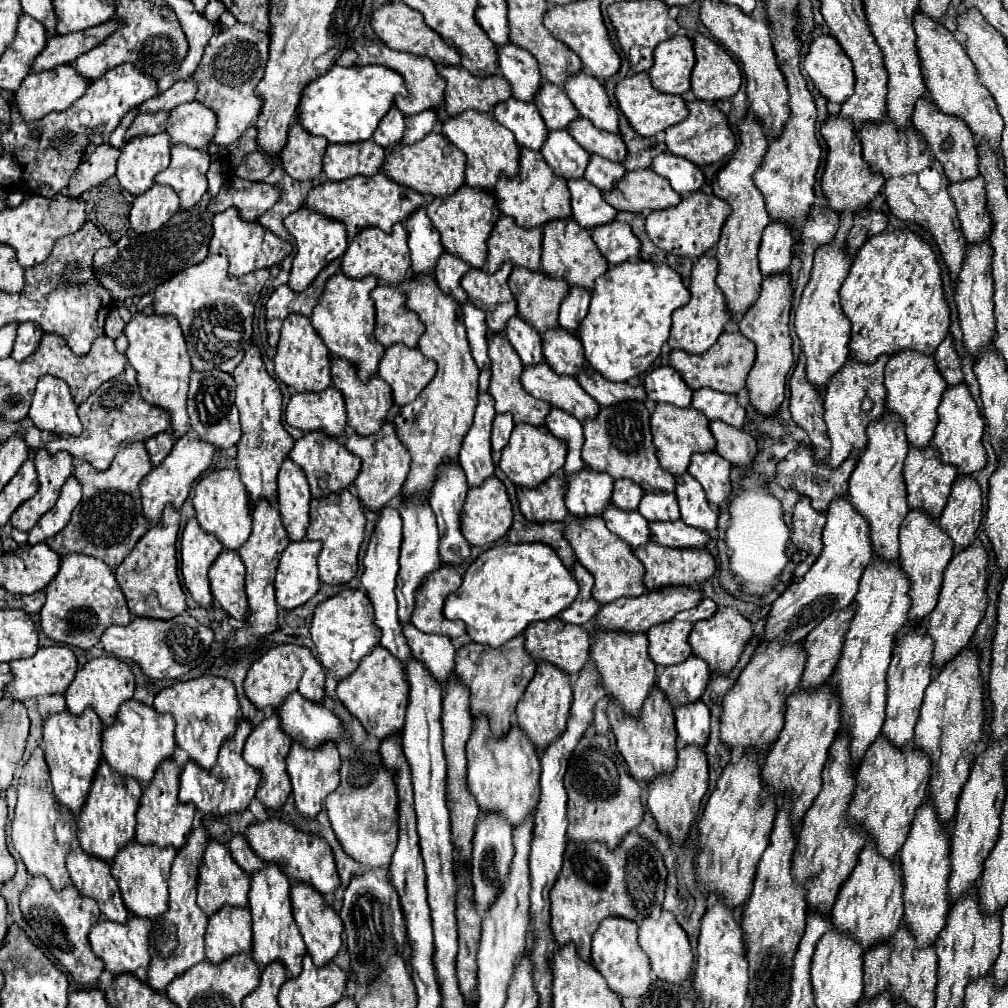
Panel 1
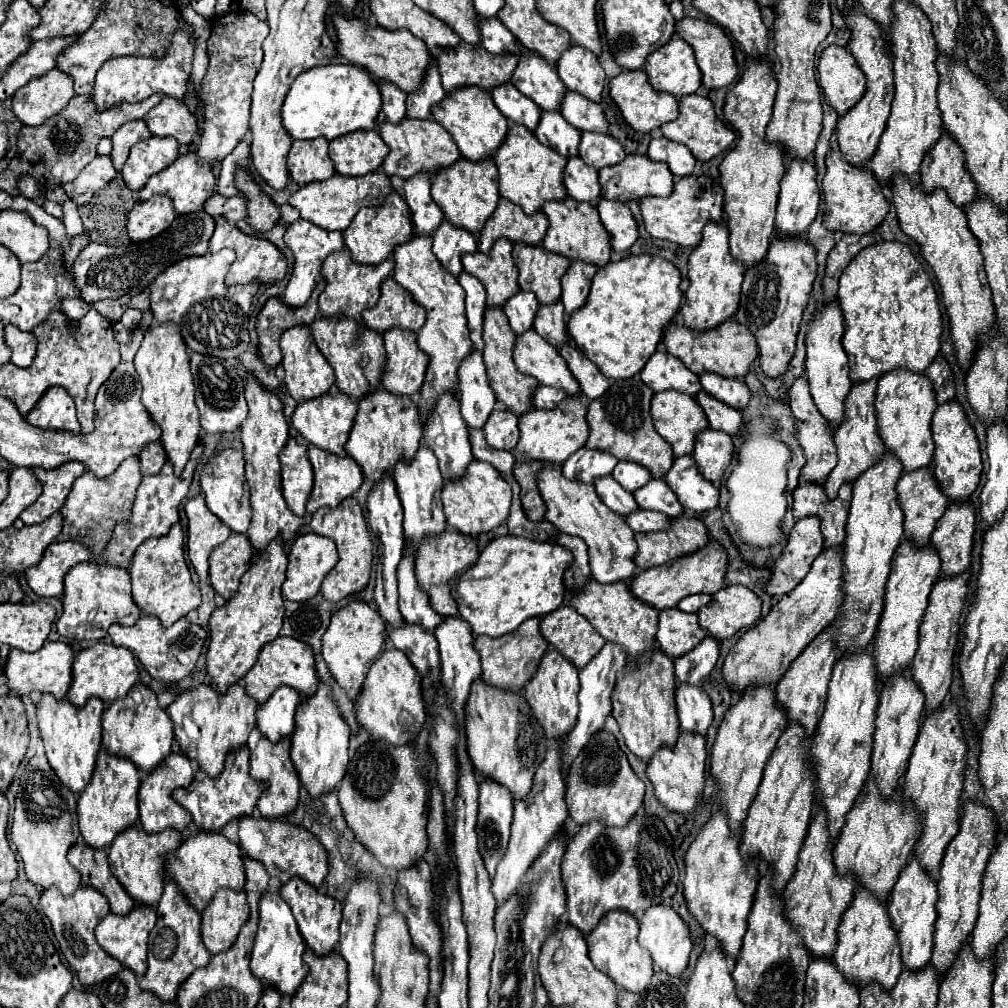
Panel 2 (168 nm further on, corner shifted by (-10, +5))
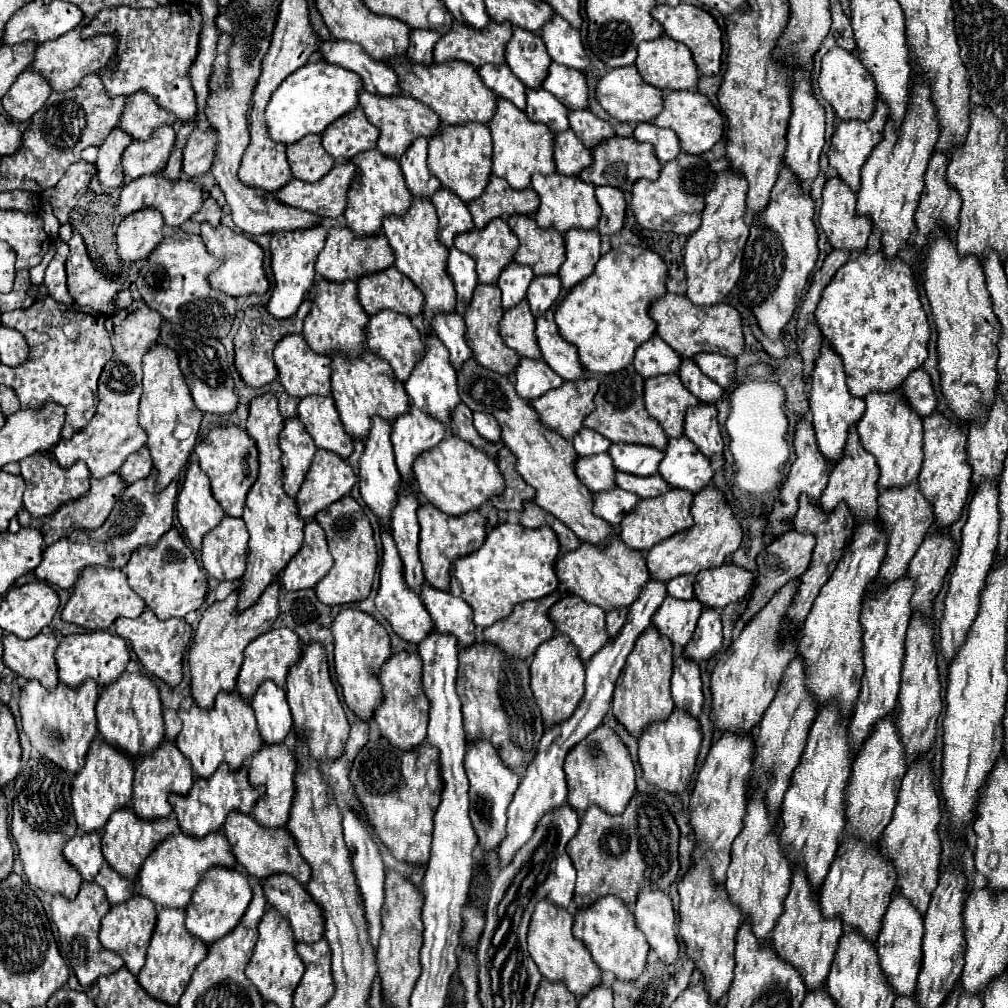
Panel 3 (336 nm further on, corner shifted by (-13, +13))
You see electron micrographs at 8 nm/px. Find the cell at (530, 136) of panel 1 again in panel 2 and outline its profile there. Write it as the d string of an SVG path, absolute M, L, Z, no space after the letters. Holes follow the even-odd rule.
M510 82L492 88L490 94L492 94L492 100L498 106L498 110L510 122L518 122L518 124L526 126L528 130L536 128L536 122L540 120L540 108L530 98L520 94Z

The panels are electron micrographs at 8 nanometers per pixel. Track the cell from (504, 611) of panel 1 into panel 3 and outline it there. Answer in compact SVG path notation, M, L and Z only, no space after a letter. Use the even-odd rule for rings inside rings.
M499 524L493 528L483 546L453 564L453 576L459 584L451 584L451 594L463 598L475 612L475 626L491 626L505 620L515 604L539 600L553 594L559 586L555 562L559 558L557 534L543 528L525 528L521 524Z

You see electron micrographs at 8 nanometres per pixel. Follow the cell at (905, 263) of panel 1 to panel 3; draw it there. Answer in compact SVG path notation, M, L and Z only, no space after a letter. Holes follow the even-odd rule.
M883 250L875 254L861 252L857 258L843 264L829 282L829 286L823 290L823 298L819 302L815 318L823 338L827 338L835 352L843 358L847 386L853 396L865 398L871 390L893 390L903 384L909 372L917 370L927 360L927 342L931 326L921 302L917 278L913 274L913 268L905 260L901 260L899 256L887 258Z

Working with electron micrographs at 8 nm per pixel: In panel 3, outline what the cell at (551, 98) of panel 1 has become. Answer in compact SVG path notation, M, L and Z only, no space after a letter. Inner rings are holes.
M523 28L513 30L505 58L511 72L527 88L539 90L543 86L543 78L547 78L547 66L551 66L551 56L547 54L547 48L537 34L531 34Z

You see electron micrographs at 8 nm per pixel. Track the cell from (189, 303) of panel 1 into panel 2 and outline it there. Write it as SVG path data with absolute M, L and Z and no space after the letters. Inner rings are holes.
M232 250L188 256L168 266L168 270L160 272L148 286L150 310L158 324L174 322L190 350L228 360L240 356L250 342L250 306L258 292L254 282L248 286L224 286L224 276L230 270L232 258Z

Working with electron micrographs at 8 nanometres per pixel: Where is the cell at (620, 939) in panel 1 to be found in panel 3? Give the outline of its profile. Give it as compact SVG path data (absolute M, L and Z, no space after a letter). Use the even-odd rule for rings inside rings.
M603 896L587 910L575 912L575 926L573 934L577 940L581 940L587 950L591 952L595 964L603 972L611 972L621 982L635 982L647 964L649 944L643 936L643 932L635 926L635 918L625 902L621 902L615 896Z

